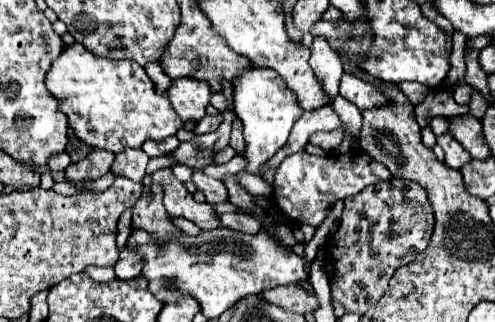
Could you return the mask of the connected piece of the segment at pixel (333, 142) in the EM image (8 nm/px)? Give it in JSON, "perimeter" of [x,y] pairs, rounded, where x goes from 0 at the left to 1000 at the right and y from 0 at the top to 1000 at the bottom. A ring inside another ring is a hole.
{"perimeter":[[[677,401],[677,407],[661,407],[661,413],[632,413],[624,432],[628,450],[644,450],[657,469],[681,463],[689,438],[693,438],[693,401]]]}

